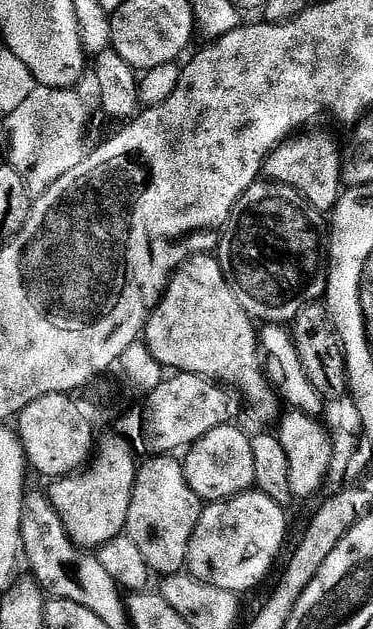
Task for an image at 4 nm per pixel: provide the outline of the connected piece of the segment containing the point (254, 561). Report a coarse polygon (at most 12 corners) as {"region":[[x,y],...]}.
{"region":[[258,489],[204,508],[187,567],[219,589],[269,575],[289,519]]}

